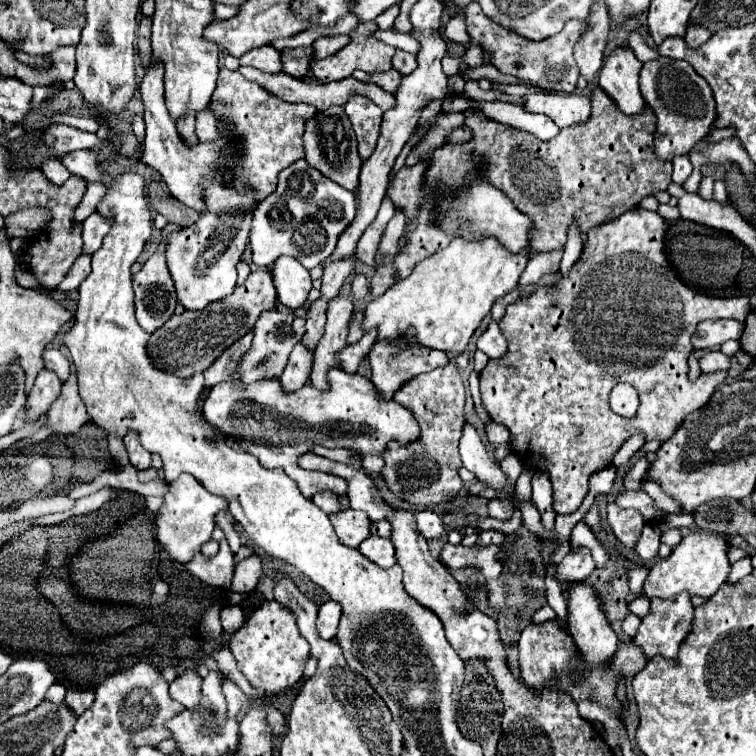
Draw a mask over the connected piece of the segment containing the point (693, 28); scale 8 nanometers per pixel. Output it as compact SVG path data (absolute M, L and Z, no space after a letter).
M690 24L688 26L688 32L686 32L686 36L684 36L684 40L686 40L686 44L690 46L690 48L698 48L700 44L704 44L708 38L712 36L712 32L708 30L708 28L704 28L704 26L698 26L698 24Z

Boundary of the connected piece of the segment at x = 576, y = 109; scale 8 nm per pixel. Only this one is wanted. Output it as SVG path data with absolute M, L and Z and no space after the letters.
M532 94L525 96L524 108L546 114L560 128L584 124L592 114L592 104L586 94Z

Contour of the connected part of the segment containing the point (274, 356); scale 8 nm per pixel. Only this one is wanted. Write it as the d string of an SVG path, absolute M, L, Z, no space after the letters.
M280 310L262 312L256 322L256 334L254 334L252 346L244 354L244 360L240 360L240 368L238 368L240 380L244 380L244 384L252 384L262 378L264 380L278 378L286 366L286 360L288 360L292 348L302 340L302 336L306 332L304 322L306 322L306 318L300 318L294 312L280 312Z

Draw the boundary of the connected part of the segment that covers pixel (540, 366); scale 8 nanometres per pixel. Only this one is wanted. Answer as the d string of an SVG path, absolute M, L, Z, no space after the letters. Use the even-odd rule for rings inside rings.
M634 208L630 212L626 212L624 216L620 216L618 220L612 220L608 224L604 224L602 228L592 228L592 232L588 234L588 246L582 250L580 260L574 264L570 276L560 278L558 286L552 288L538 288L532 296L528 298L520 298L518 302L506 306L506 314L500 320L500 330L504 334L504 338L508 340L508 354L500 360L490 360L488 366L480 372L480 398L482 398L482 406L486 408L488 416L496 422L502 424L510 430L510 440L508 446L510 450L522 460L524 466L546 472L550 476L552 482L552 498L554 498L554 510L556 514L572 514L580 508L584 496L588 494L588 480L594 472L604 470L612 464L612 456L618 452L620 444L630 438L636 432L644 432L646 440L668 440L672 438L672 434L676 432L676 426L680 426L684 422L684 418L690 412L696 412L700 408L704 408L708 404L708 400L712 398L714 390L724 384L724 380L728 378L726 370L718 370L718 372L710 372L710 374L700 374L700 378L690 384L688 382L688 356L692 352L692 334L698 326L698 322L704 320L720 320L720 318L732 318L738 322L744 322L748 312L750 312L750 302L748 298L712 298L712 296L704 296L698 294L694 290L690 290L686 284L682 284L678 280L678 276L674 274L666 254L664 254L664 234L668 230L666 220L656 214L656 212L648 212L642 208ZM618 382L628 382L638 390L640 396L640 406L638 406L638 414L634 418L622 418L616 416L610 410L608 398L610 398L610 390L618 384Z

